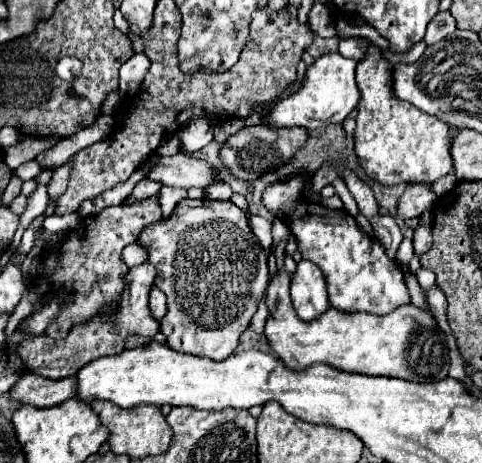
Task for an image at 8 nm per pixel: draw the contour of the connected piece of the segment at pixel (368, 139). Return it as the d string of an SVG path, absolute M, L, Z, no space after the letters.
M370 46L366 58L358 62L356 82L362 98L356 114L354 152L368 178L384 186L414 182L430 186L454 170L448 148L452 140L452 128L442 124L442 120L436 116L420 112L412 104L394 100L390 96L390 64L380 56L380 48Z

